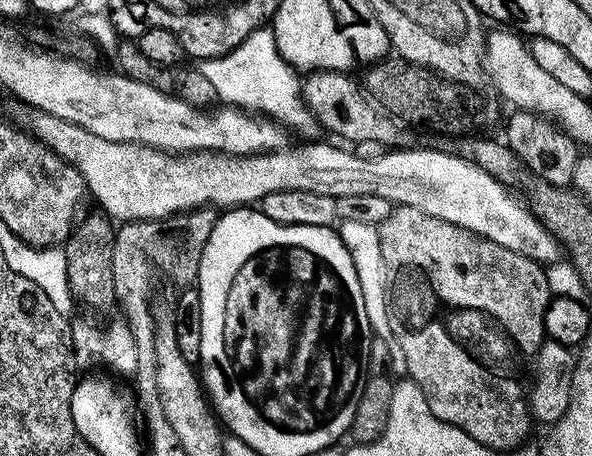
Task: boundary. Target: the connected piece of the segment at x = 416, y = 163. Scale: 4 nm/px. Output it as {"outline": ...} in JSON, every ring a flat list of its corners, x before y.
{"outline":[[36,110,28,114,30,116,27,128,31,135,68,164,73,164,75,170,79,170,79,174,85,179,88,195,94,196,101,203,98,204,100,211,117,222,162,221,178,212,190,212,192,208,206,206,249,206,260,202,264,196,275,190,311,190,315,194,327,194,334,198,347,194,379,194,379,198,387,198,395,206,423,210,423,214,431,214,431,218,443,218,443,222,451,222,491,242,499,242,499,246,507,246,507,250,515,250,515,254,523,254,542,266,560,261,563,256,560,242,541,225,530,208,526,208,499,181,491,178,487,170,475,166,475,162,456,151,453,153,444,152,441,148,405,148,402,152,387,150,382,156,359,158,348,147,336,148,333,144,305,142,302,148,286,146,275,152,256,152,254,156,229,156,225,152,174,154,131,142,107,142,107,138,99,138,99,134,83,130,83,126,75,122,55,118,55,114]]}

